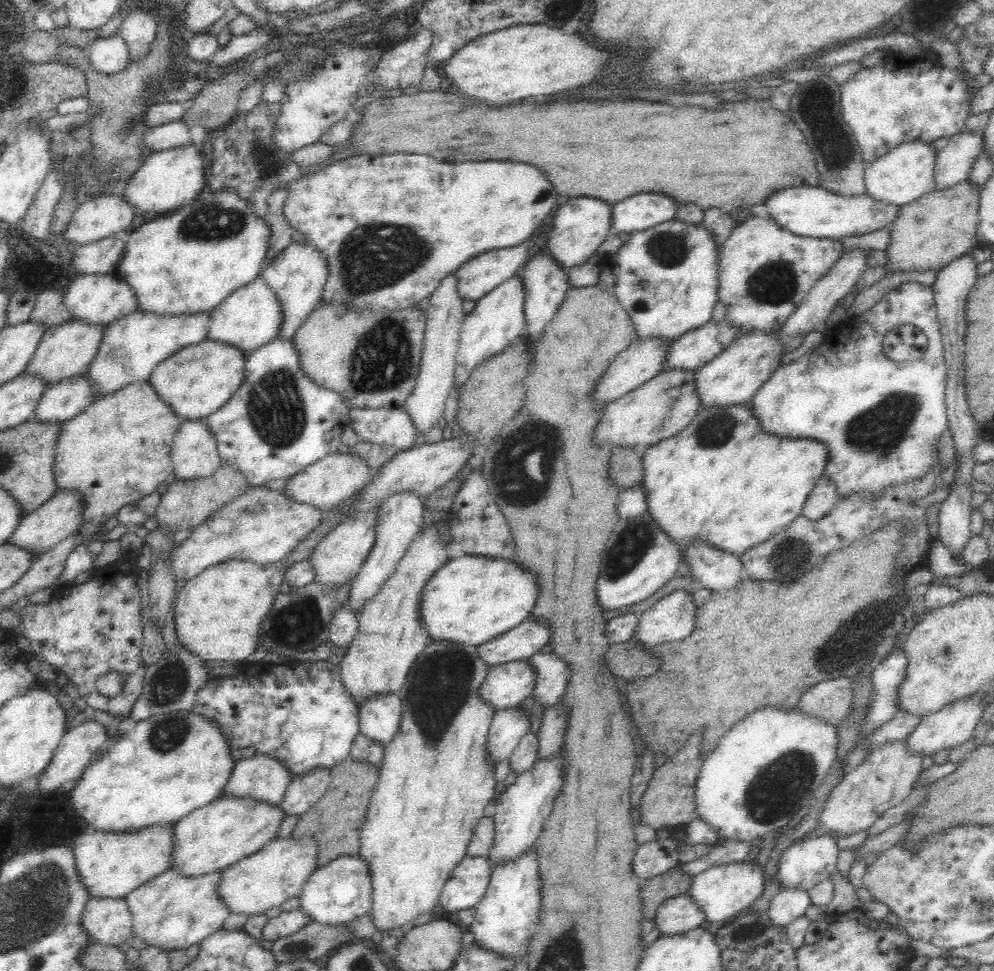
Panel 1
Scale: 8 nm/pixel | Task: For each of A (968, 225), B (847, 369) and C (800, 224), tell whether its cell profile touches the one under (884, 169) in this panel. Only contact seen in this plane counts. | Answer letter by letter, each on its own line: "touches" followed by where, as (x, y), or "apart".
A: touches (917, 199)
B: apart
C: touches (881, 201)

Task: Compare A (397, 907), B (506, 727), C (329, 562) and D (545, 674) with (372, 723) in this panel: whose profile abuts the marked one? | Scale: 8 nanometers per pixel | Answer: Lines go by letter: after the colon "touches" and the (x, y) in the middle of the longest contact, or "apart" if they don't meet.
A: touches (399, 723)
B: apart
C: apart
D: apart

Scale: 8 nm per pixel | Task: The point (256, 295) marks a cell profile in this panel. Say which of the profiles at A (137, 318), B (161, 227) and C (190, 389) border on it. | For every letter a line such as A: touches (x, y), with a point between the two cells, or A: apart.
A: touches (207, 325)
B: touches (233, 291)
C: touches (227, 344)

